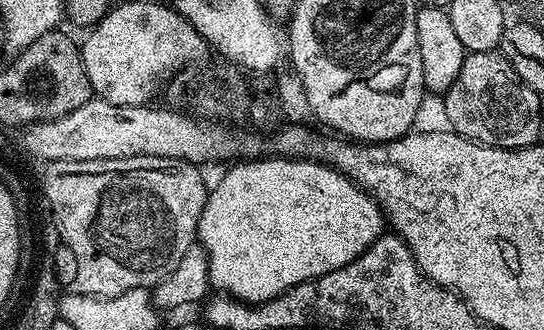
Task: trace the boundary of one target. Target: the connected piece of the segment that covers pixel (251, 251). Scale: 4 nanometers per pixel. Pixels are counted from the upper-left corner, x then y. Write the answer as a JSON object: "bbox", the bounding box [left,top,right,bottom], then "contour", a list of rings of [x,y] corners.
{"bbox":[198,158,385,304],"contour":[[[251,158],[246,162],[235,162],[231,168],[207,193],[207,201],[201,210],[198,243],[202,244],[208,256],[208,278],[210,287],[216,293],[232,296],[234,300],[244,300],[246,304],[264,304],[297,286],[301,282],[309,282],[321,278],[325,274],[333,274],[333,270],[341,270],[341,266],[349,266],[374,240],[385,232],[385,217],[379,203],[364,188],[359,188],[348,176],[341,174],[327,164],[317,164],[314,160],[288,160],[286,158]]]}

